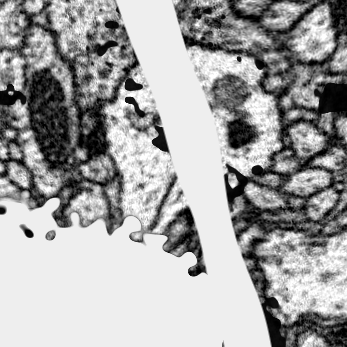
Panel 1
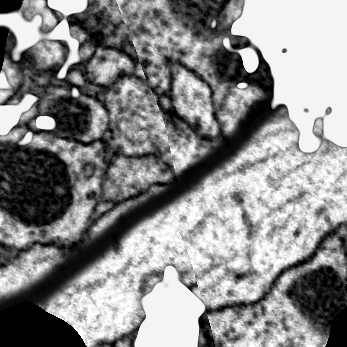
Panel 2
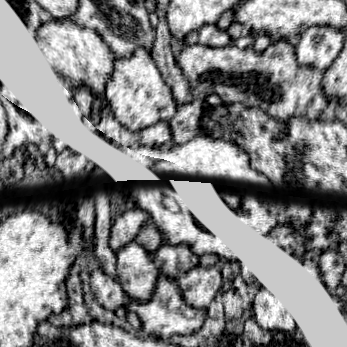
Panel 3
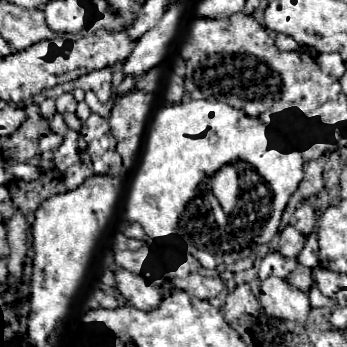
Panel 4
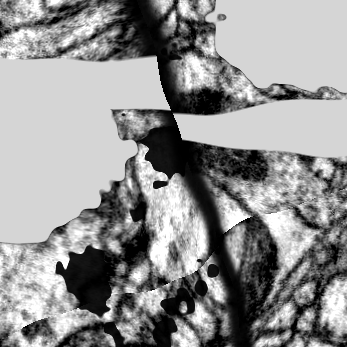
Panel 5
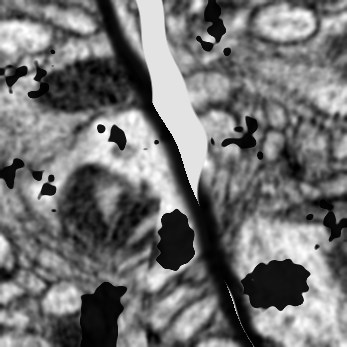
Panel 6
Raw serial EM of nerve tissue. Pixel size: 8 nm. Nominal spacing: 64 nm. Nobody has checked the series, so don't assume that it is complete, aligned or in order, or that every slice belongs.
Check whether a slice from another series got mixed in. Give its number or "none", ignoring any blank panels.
2

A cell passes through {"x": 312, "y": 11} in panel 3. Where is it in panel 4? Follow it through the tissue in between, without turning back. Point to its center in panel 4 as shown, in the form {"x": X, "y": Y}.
{"x": 327, "y": 25}

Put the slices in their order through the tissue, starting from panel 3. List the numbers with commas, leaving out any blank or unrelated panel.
3, 1, 6, 5, 4

